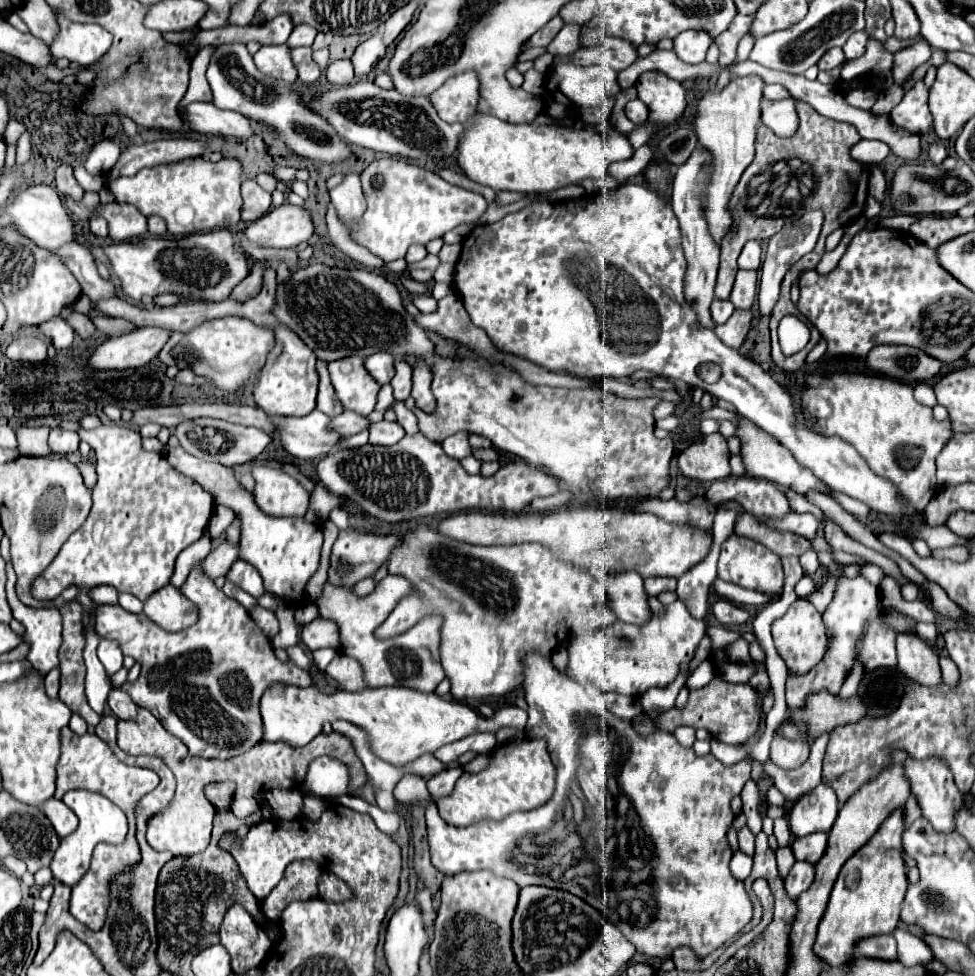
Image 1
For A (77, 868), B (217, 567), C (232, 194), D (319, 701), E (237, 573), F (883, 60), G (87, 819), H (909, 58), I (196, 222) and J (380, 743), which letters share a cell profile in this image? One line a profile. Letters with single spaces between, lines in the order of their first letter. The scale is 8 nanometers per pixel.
A G
B
C I
D J
E
F
H

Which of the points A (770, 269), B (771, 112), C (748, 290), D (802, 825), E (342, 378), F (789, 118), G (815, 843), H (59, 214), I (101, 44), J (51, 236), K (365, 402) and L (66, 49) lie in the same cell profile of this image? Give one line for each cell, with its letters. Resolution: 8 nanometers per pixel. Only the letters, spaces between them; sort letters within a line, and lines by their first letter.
A
B F
C
D
E K
G
H J
I L

